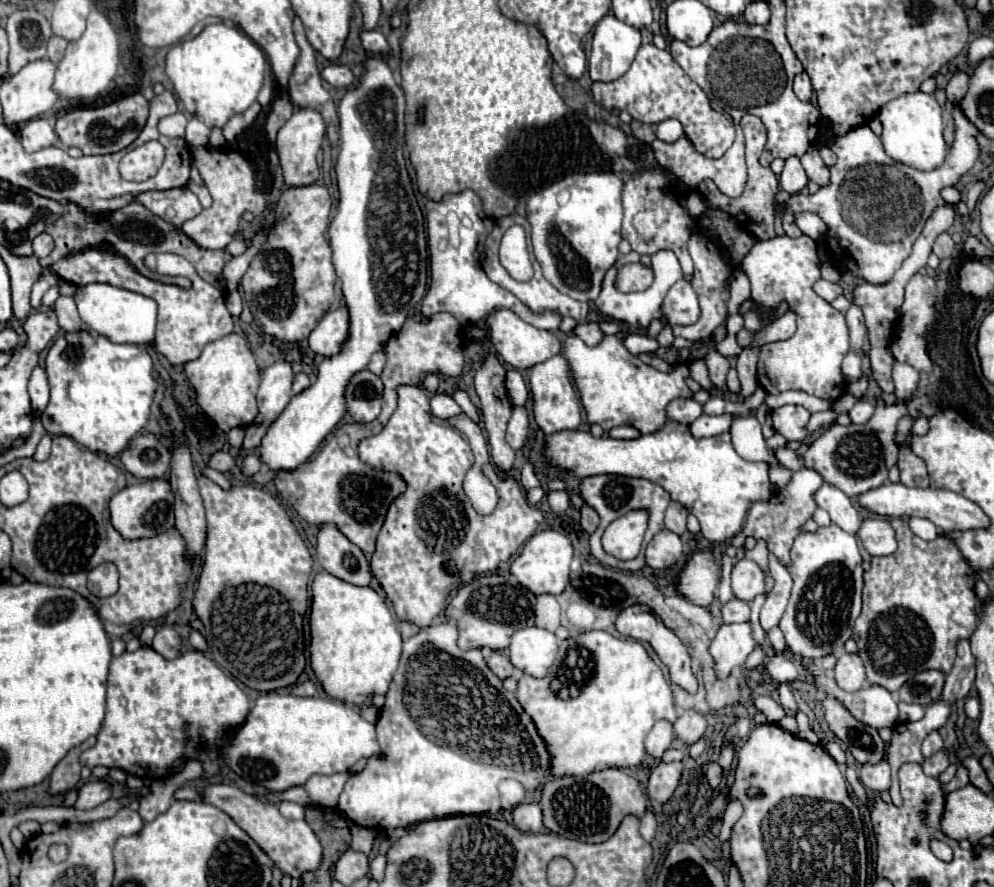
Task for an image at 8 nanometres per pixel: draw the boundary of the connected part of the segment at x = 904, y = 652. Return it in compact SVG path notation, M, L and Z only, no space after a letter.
M890 519L888 523L896 531L898 549L888 557L872 557L870 569L864 571L864 603L854 625L854 641L858 643L858 657L866 667L866 681L894 693L912 679L916 671L936 669L944 675L950 673L958 641L968 639L976 629L978 599L974 595L976 573L964 561L954 541L942 535L934 541L924 541L910 531L908 519Z

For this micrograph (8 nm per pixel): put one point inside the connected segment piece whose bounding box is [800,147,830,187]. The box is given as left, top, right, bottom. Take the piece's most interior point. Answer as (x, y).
(812, 161)

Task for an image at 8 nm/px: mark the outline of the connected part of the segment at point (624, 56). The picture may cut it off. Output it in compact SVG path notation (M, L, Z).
M612 13L600 19L594 29L590 53L590 79L608 83L622 77L640 47L640 31L618 21Z

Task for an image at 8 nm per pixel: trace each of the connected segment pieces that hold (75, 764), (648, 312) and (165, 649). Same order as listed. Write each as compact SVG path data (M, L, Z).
M94 737L86 739L82 745L76 745L68 751L68 755L58 763L58 767L54 767L52 771L52 779L50 779L50 791L52 793L66 793L70 789L76 787L76 783L80 781L80 753L82 747L92 747L96 743Z
M630 251L628 255L620 255L618 261L608 269L604 281L602 281L602 291L598 299L594 301L598 311L602 315L608 315L616 321L632 325L632 329L646 329L652 319L664 321L662 315L662 305L666 297L666 287L660 287L660 283L653 281L651 287L640 293L618 293L614 287L616 273L622 265L640 261L640 255L636 251Z
M164 625L164 627L160 627L156 631L154 641L152 641L150 647L156 653L160 653L164 659L174 659L178 655L178 649L180 649L180 637L178 637L178 633L172 627Z

